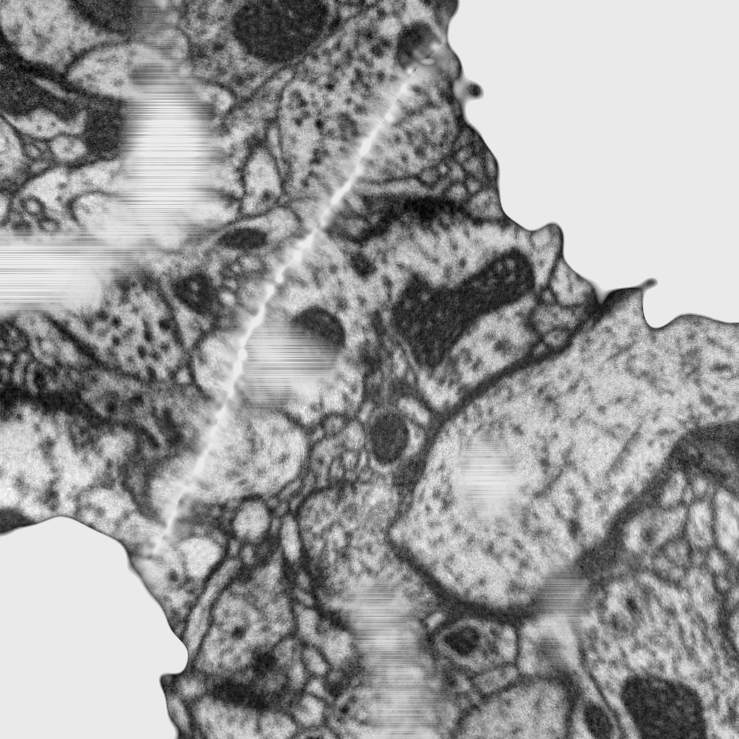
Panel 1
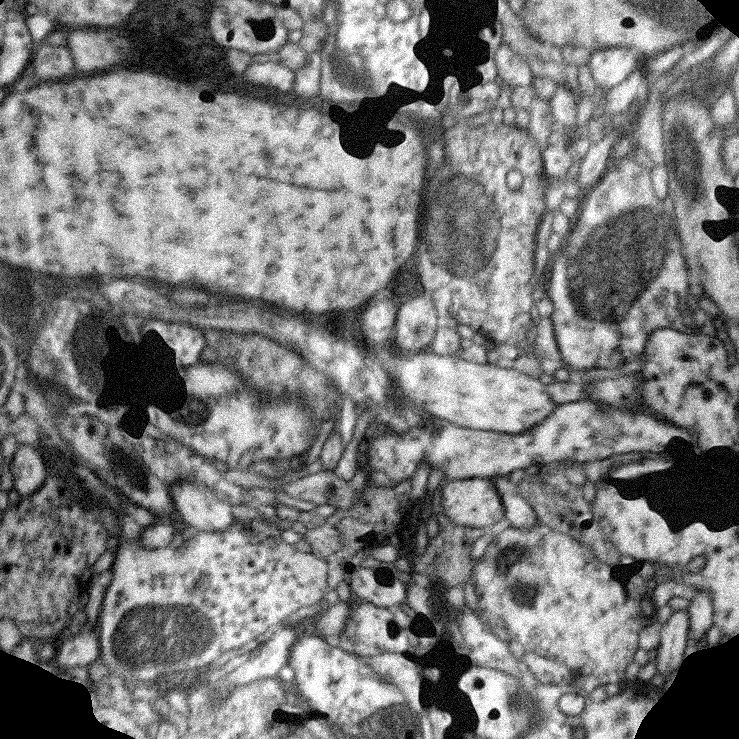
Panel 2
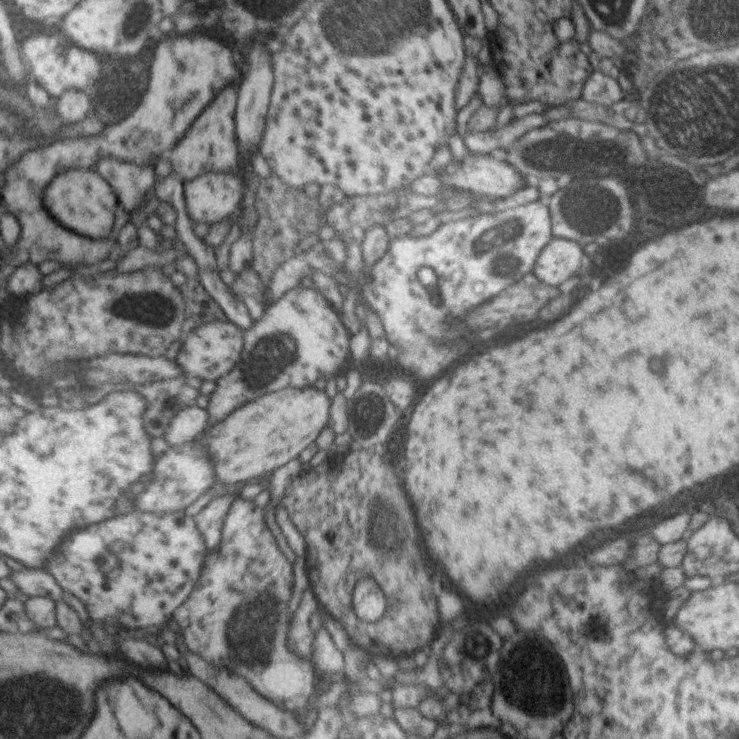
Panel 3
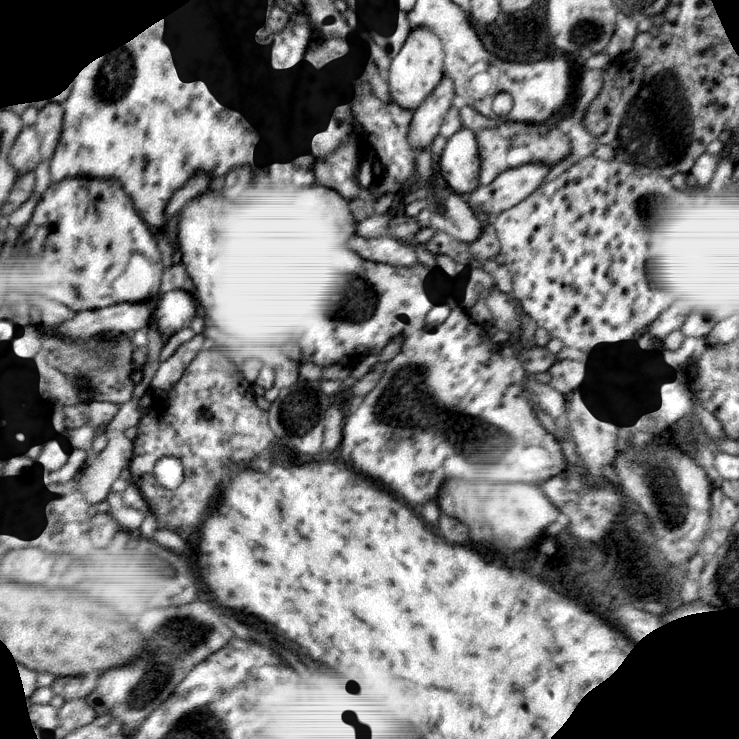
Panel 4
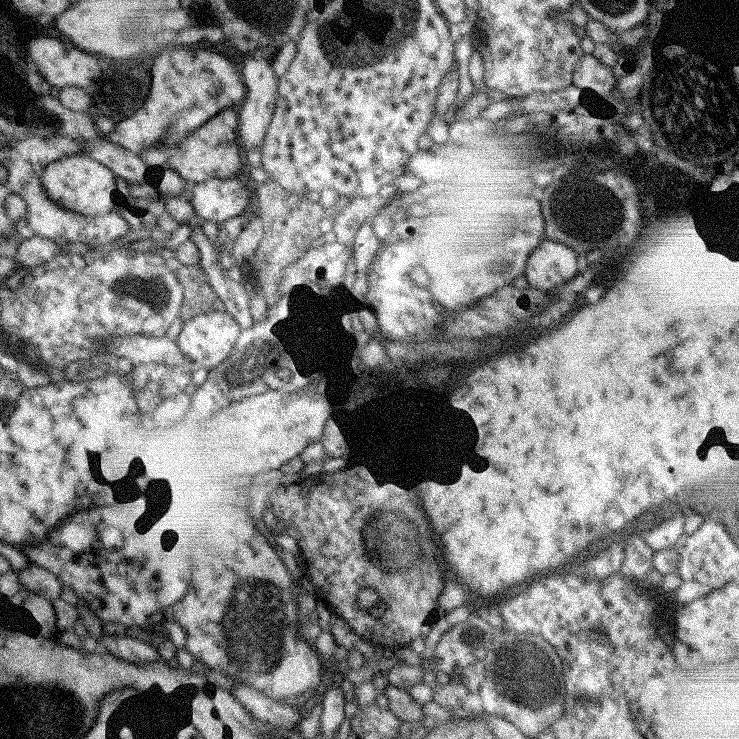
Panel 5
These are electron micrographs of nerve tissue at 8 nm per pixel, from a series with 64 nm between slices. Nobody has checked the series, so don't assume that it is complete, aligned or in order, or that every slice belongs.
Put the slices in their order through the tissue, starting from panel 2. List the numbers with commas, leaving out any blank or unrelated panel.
2, 5, 3, 4, 1

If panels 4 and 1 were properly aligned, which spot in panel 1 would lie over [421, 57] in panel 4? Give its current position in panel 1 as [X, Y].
[91, 210]

